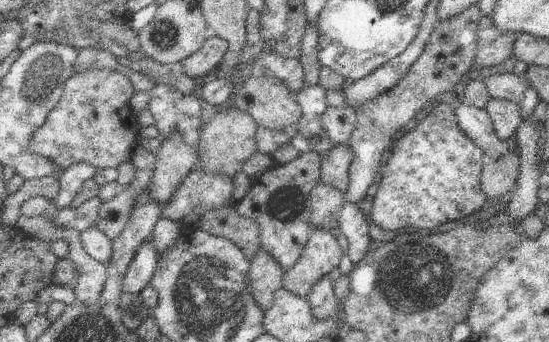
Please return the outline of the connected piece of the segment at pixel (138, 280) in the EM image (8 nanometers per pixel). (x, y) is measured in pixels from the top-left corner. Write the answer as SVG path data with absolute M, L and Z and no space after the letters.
M147 240L138 248L137 254L128 266L123 277L122 293L135 292L135 294L139 294L149 285L149 281L157 268L157 263L156 248Z

